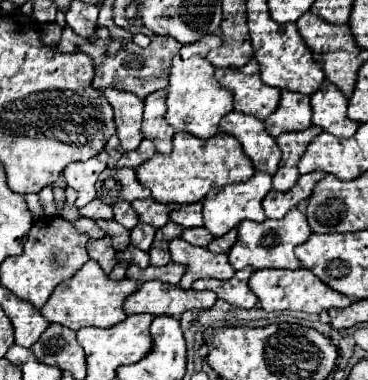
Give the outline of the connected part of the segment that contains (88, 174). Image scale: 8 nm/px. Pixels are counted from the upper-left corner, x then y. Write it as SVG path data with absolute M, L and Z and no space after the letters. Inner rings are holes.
M102 150L98 156L92 156L86 162L74 162L64 168L66 184L78 192L76 208L82 208L96 198L94 184L98 180L98 174L106 168L106 164L108 164L108 154Z

